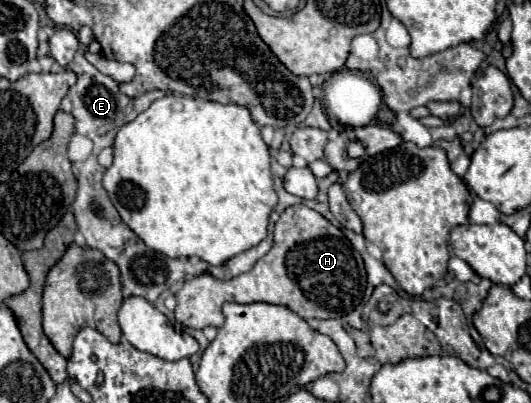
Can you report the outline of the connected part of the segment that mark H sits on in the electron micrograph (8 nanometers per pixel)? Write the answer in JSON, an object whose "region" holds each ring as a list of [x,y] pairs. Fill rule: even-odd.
{"region":[[[292,205],[276,221],[272,249],[262,259],[258,259],[258,263],[250,271],[246,271],[230,281],[214,279],[208,273],[188,279],[182,285],[182,289],[176,293],[176,301],[178,301],[176,321],[182,323],[184,327],[192,327],[192,329],[204,329],[208,325],[220,327],[222,325],[222,305],[226,301],[234,301],[234,303],[264,301],[264,303],[272,303],[272,305],[284,305],[290,311],[294,311],[296,315],[300,315],[302,319],[310,319],[310,317],[332,319],[332,317],[342,317],[342,315],[354,311],[364,297],[364,289],[366,289],[366,271],[364,271],[362,257],[350,245],[350,241],[340,231],[340,227],[332,225],[318,211],[314,211],[306,205]]]}

